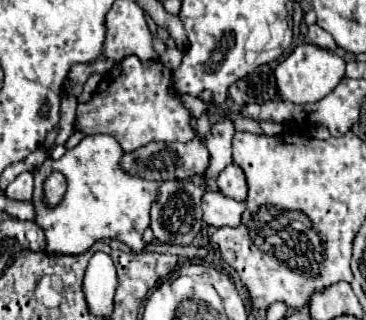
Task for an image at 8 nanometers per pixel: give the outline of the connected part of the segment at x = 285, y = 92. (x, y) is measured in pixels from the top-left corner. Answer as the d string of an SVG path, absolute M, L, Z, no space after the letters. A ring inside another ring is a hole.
M297 45L275 69L279 95L291 103L315 103L329 95L345 77L345 65L345 59L337 51L321 49L317 45Z

